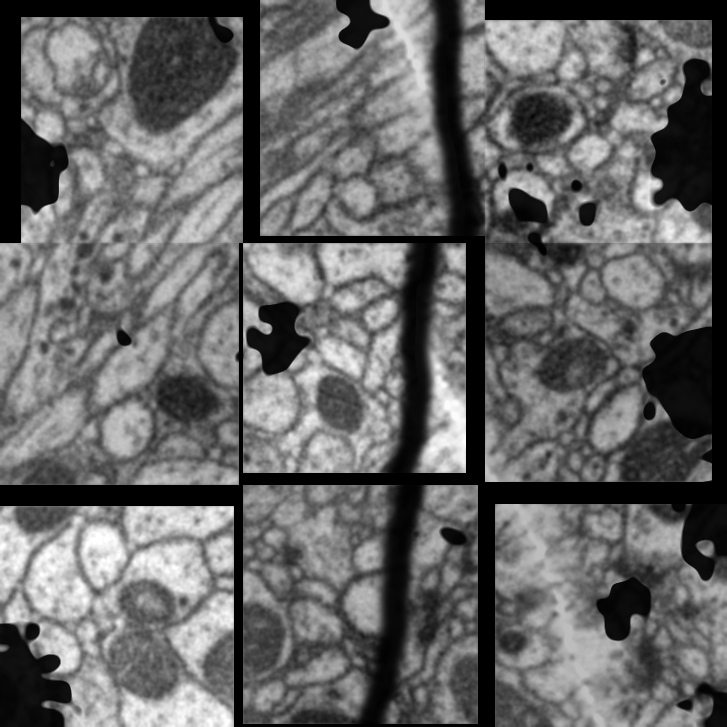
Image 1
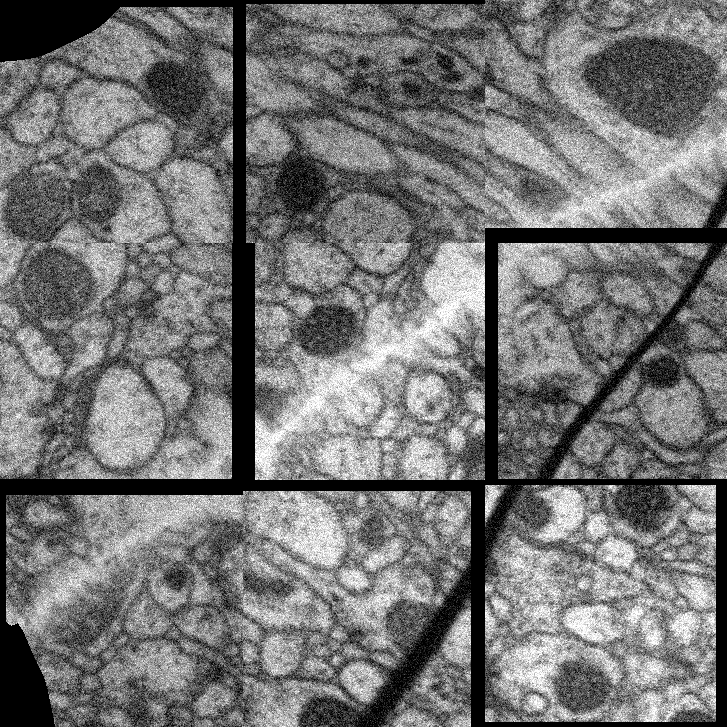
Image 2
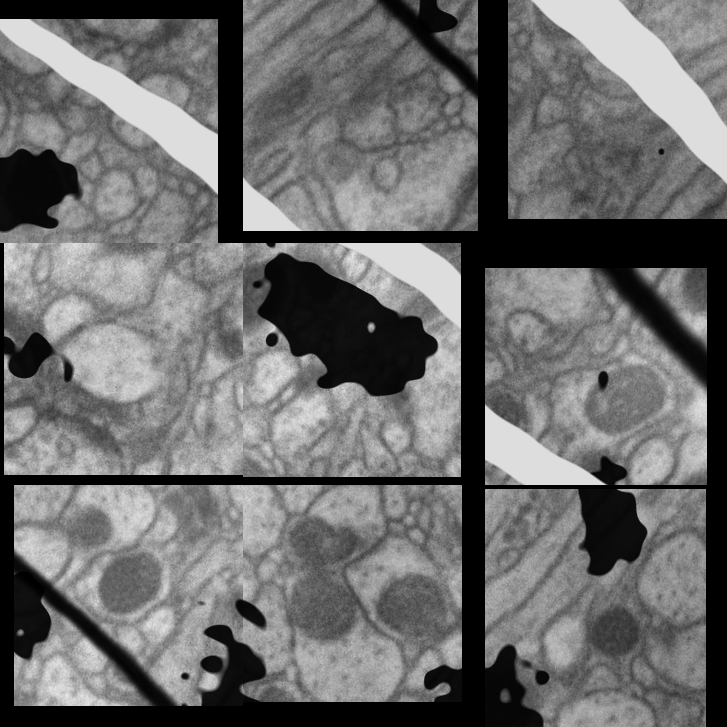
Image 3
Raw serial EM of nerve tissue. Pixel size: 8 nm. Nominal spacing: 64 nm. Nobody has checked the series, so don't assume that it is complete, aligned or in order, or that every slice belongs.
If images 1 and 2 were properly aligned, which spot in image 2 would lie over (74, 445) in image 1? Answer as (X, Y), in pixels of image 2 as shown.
(218, 102)

